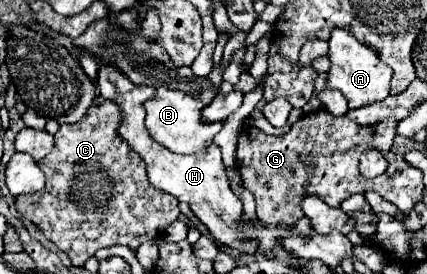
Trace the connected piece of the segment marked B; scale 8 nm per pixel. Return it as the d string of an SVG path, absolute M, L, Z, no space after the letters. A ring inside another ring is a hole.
M106 16L106 18L92 22L92 26L88 26L88 30L80 38L76 38L72 44L88 52L100 64L114 66L138 86L160 84L156 86L154 96L144 102L144 110L146 110L148 132L164 148L176 154L198 154L222 130L224 126L222 122L204 124L200 118L202 110L212 102L218 90L214 90L206 78L194 76L190 68L174 66L168 54L164 54L164 50L156 42L148 42L148 38L140 36L138 32L136 34L126 32L122 26L112 22L110 16Z

